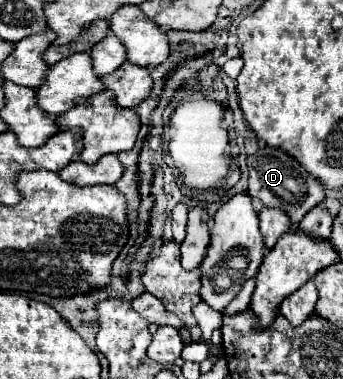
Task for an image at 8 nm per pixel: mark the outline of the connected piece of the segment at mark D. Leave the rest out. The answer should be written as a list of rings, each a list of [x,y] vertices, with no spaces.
[[[262,146],[260,150],[256,150],[256,154],[246,158],[246,164],[250,172],[250,196],[260,198],[264,206],[276,206],[286,210],[292,220],[290,230],[296,230],[302,216],[326,198],[322,182],[318,182],[318,178],[310,178],[310,174],[306,174],[306,170],[302,170],[302,166],[298,166],[298,162],[294,162],[294,158],[290,158],[290,154],[286,154],[284,150]]]

